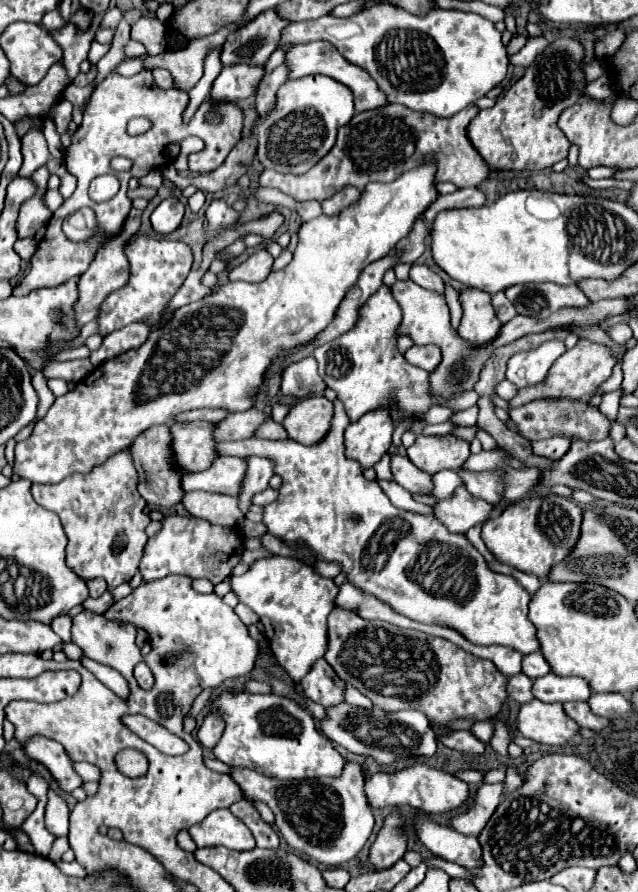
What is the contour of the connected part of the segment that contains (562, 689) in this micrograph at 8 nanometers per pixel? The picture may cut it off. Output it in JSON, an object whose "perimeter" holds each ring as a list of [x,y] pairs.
{"perimeter":[[[548,672],[542,678],[536,678],[532,684],[534,698],[542,702],[570,702],[570,700],[588,700],[592,694],[590,686],[582,678],[560,678]]]}

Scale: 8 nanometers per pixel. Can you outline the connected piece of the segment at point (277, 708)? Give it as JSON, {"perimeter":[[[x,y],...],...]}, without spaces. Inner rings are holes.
{"perimeter":[[[222,690],[210,702],[210,712],[220,714],[226,724],[213,754],[228,766],[250,768],[281,780],[336,778],[344,770],[344,756],[324,734],[318,732],[314,718],[288,698],[276,694],[250,694],[244,690]],[[222,742],[228,742],[228,746],[222,746]]]}

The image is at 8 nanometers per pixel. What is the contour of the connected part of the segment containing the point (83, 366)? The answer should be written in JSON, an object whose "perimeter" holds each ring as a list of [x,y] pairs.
{"perimeter":[[[68,360],[68,362],[52,362],[50,366],[46,366],[44,376],[46,378],[62,378],[66,382],[78,382],[92,370],[94,368],[88,360]]]}

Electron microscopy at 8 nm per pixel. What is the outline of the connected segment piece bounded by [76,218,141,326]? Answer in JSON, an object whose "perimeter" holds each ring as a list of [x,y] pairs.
{"perimeter":[[[128,218],[124,228],[122,228],[122,234],[116,236],[114,240],[110,240],[108,244],[104,244],[104,248],[100,248],[100,252],[96,254],[96,260],[90,264],[90,268],[80,276],[80,282],[78,282],[78,290],[80,290],[80,300],[76,304],[76,316],[80,320],[80,326],[94,320],[96,318],[96,312],[104,300],[104,296],[108,296],[108,292],[114,292],[116,288],[122,288],[128,280],[128,262],[124,260],[124,244],[128,242],[128,238],[132,234],[138,232],[140,228],[140,218]]]}

